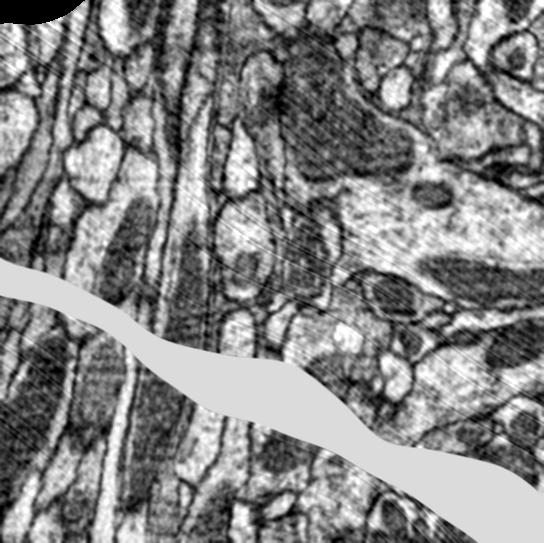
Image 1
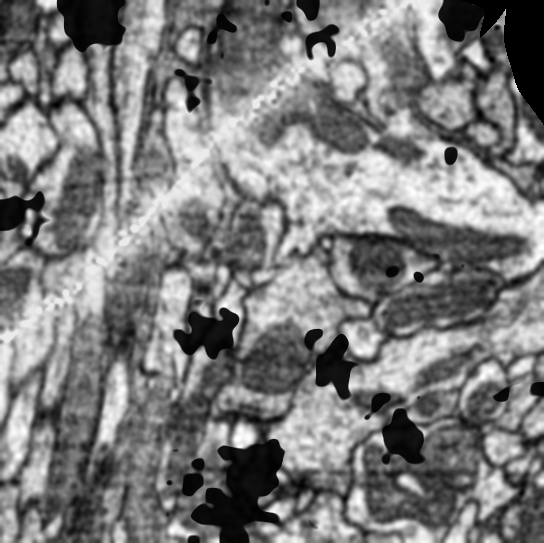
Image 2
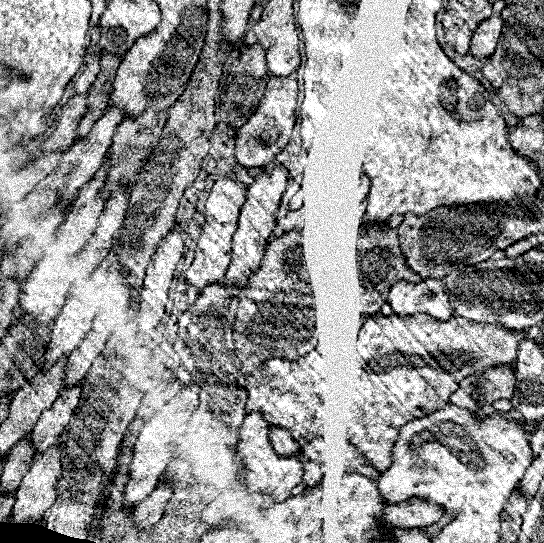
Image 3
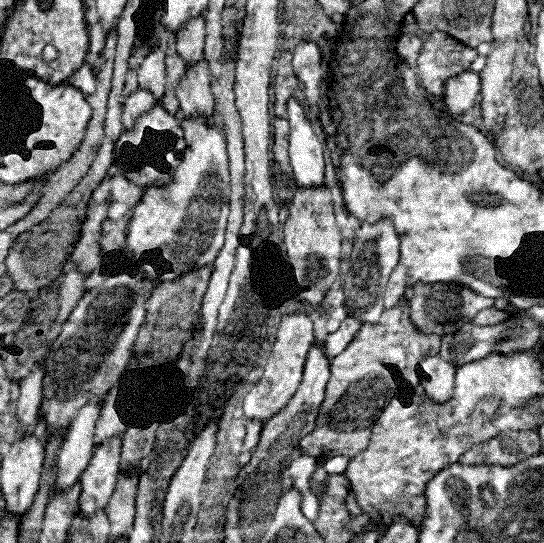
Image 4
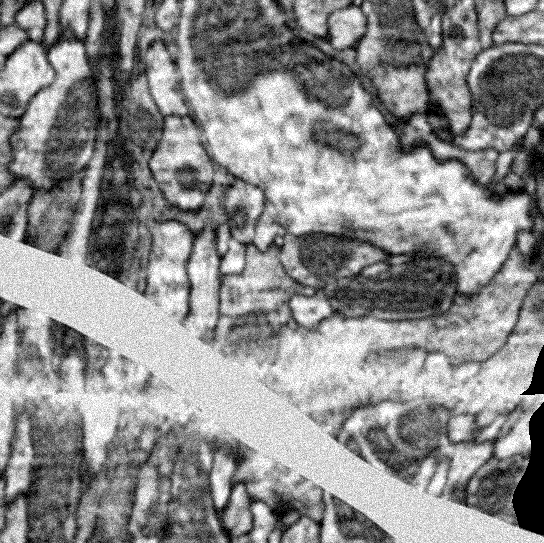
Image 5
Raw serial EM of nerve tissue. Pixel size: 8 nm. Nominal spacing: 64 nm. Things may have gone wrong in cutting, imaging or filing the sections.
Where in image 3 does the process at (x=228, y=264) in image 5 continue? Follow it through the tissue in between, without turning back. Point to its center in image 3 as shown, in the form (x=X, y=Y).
(x=297, y=221)

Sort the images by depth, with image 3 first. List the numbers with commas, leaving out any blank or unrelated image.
3, 5, 2, 4, 1

